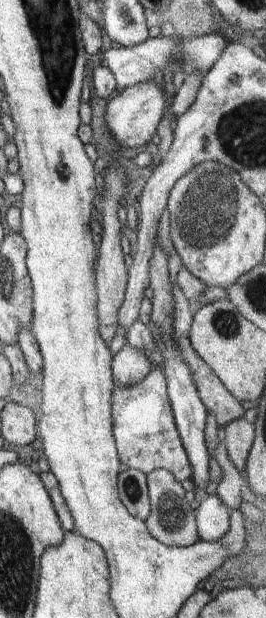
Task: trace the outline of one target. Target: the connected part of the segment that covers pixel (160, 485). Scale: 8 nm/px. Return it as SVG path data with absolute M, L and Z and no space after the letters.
M156 469L147 474L147 489L151 511L145 520L148 532L158 542L169 547L189 547L200 538L197 531L196 506L189 501L190 493L186 492L171 472L166 469Z

